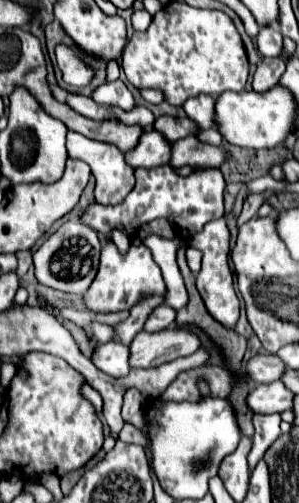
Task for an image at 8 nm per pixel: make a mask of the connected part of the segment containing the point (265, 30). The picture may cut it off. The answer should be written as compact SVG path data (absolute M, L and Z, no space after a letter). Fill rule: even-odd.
M263 25L259 35L257 35L257 49L259 49L261 57L277 57L277 55L281 55L281 47L283 47L281 41L283 41L283 37L275 27Z

